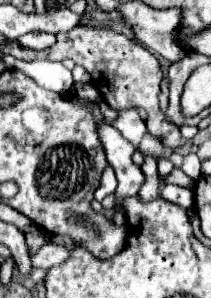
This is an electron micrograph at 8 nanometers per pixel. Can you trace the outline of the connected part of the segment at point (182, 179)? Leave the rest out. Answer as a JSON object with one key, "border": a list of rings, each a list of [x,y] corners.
{"border":[[[177,168],[174,169],[168,176],[164,178],[159,177],[159,179],[161,183],[163,182],[164,184],[176,184],[178,186],[188,189],[193,183],[193,179],[191,177],[189,177],[183,171]]]}

